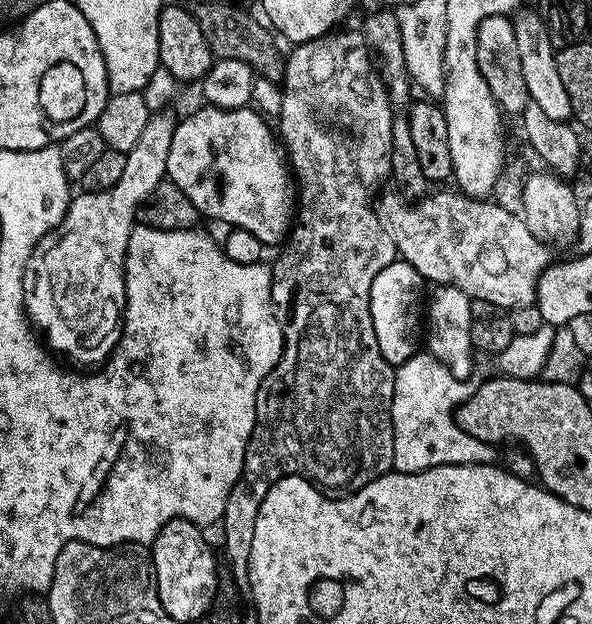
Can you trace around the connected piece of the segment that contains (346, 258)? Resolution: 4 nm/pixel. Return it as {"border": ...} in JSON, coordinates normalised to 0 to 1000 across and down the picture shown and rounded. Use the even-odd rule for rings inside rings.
{"border":[[[581,48],[576,54],[556,51],[541,61],[532,61],[522,67],[510,67],[492,75],[493,88],[485,88],[480,103],[480,122],[476,139],[480,152],[471,152],[470,162],[475,176],[470,184],[473,208],[470,202],[470,221],[483,242],[485,258],[490,261],[492,277],[497,280],[498,296],[503,300],[503,329],[497,338],[497,354],[492,370],[478,389],[473,409],[466,420],[458,421],[459,429],[459,489],[466,492],[466,510],[480,526],[480,563],[470,577],[470,583],[449,603],[449,609],[436,627],[432,643],[432,678],[429,692],[419,707],[416,731],[412,732],[412,753],[405,760],[405,768],[395,776],[389,795],[382,801],[382,814],[375,832],[378,843],[378,888],[385,893],[385,901],[392,905],[392,920],[400,926],[397,931],[405,936],[417,934],[419,929],[419,899],[422,897],[422,872],[429,865],[429,843],[439,811],[453,785],[473,766],[486,761],[524,763],[525,771],[535,780],[549,787],[574,785],[568,788],[600,788],[611,780],[625,776],[630,768],[644,766],[645,761],[657,758],[664,752],[666,737],[666,692],[662,691],[662,636],[666,635],[666,609],[669,596],[666,588],[655,582],[640,563],[637,540],[632,535],[632,513],[625,503],[625,462],[632,454],[632,446],[645,429],[671,417],[669,388],[662,383],[660,373],[652,367],[650,357],[622,332],[622,296],[633,285],[654,287],[660,280],[660,202],[666,184],[666,171],[655,157],[655,143],[642,123],[637,107],[632,104],[632,88],[623,75],[620,63],[613,53],[595,48]],[[539,176],[549,176],[554,183],[574,183],[574,196],[581,202],[595,207],[595,221],[601,228],[586,228],[574,215],[566,215],[557,204],[547,197],[547,189],[539,183]]]}

